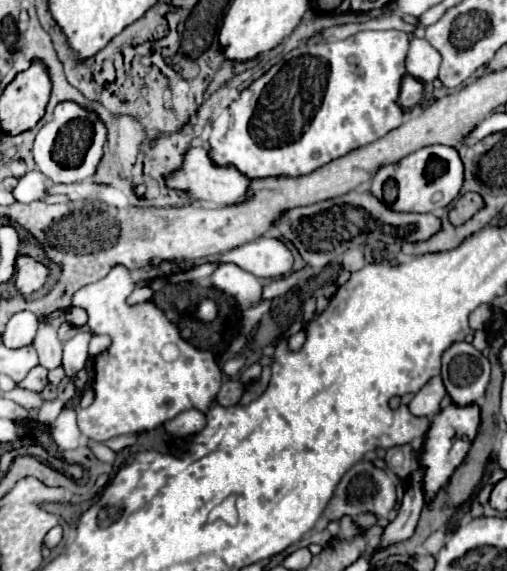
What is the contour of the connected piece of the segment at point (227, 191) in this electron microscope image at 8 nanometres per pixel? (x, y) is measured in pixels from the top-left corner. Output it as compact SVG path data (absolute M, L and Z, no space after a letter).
M204 138L196 140L194 146L188 150L188 154L184 156L184 166L180 172L172 174L166 184L170 188L176 190L186 190L192 198L210 204L210 206L234 206L244 202L244 198L248 198L248 186L250 186L250 178L246 174L240 174L240 170L236 170L234 166L216 166L216 162L212 162L212 158L208 158L208 142Z

